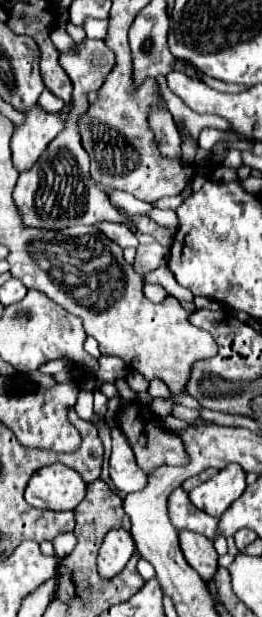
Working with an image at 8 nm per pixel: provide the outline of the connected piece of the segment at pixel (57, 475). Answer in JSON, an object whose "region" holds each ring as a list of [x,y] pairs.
{"region":[[[62,463],[38,469],[26,487],[26,501],[40,509],[52,511],[74,509],[84,497],[86,497],[84,479],[80,477],[78,471]]]}

